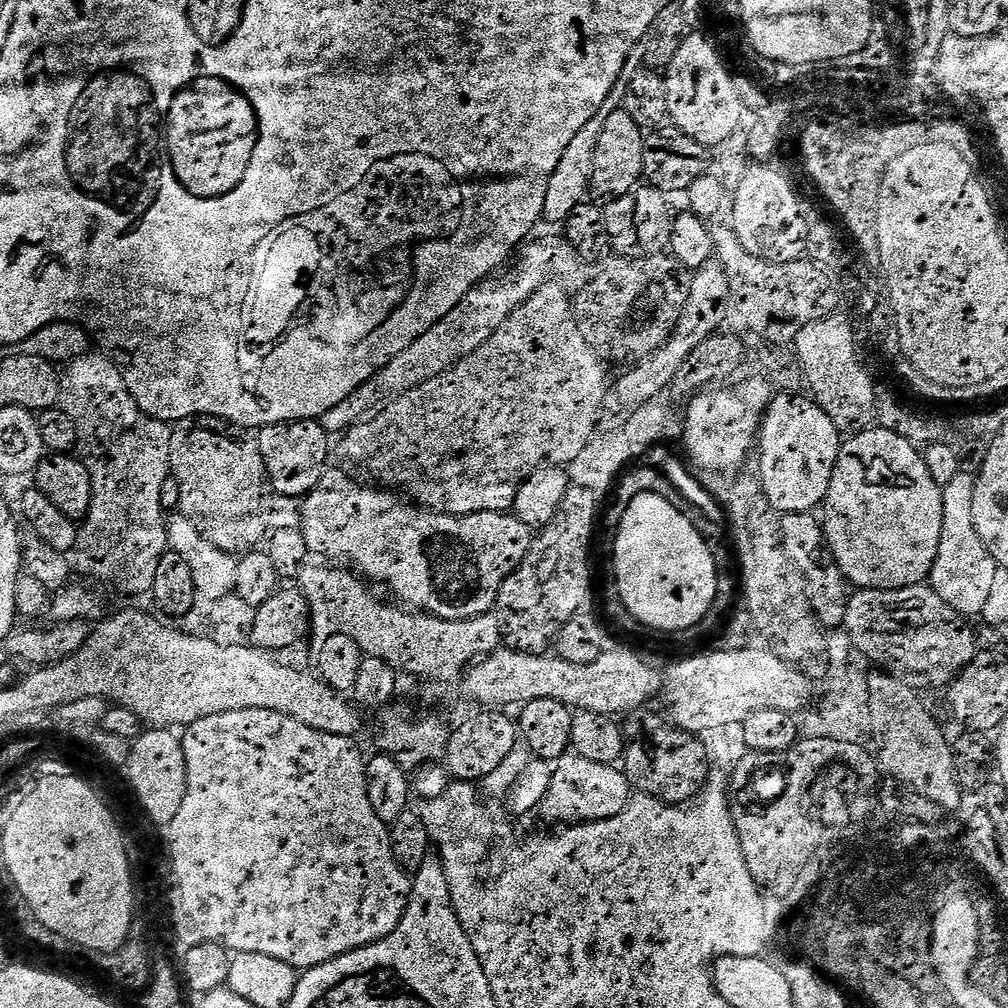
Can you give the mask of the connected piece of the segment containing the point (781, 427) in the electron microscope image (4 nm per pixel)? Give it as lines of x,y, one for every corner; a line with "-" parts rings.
773,395
772,402
768,406
768,411
764,414
764,422
760,426
760,435
758,437
758,456
760,452
760,484
764,487
764,496
768,499
769,506
777,508
777,513
780,514
794,512
811,513
813,510
819,509
821,505
823,505
824,499
828,497
830,482
832,481
832,475
836,469
838,454
840,453
840,445
842,443
842,435
840,436
840,432
842,432
841,425
832,421
827,413
819,407
815,399
809,398
807,395
804,396

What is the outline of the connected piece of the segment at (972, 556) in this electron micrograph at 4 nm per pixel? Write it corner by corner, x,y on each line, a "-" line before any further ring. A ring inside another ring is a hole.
960,472
943,485
944,514
942,516
942,538
939,540
938,554
928,579
929,587
948,606
960,615
971,618
981,615
988,603
993,584
1000,568
986,547
988,541
978,536
974,527
974,490
975,479
971,472
-
952,562
960,562
960,570
952,570

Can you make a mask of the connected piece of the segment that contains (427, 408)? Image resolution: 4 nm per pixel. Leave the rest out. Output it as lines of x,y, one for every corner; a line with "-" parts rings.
544,284
534,294
530,294
530,298
526,298
526,302
522,302
522,306
518,306
518,310
514,310
514,314
510,314
510,318
506,318
502,326
498,326
496,333
487,342
478,346
474,354
459,360
449,372
442,373
438,378
430,378
430,382
422,382
422,386
402,393
391,402
385,403
371,418
349,428
343,437
345,458
353,460
358,467
365,468
381,485
403,490
420,507
427,508
430,512
445,512
451,516
508,512
515,505
518,490
530,478
530,474
534,474
539,468
572,466
576,459
580,460
586,451
588,435
598,429
600,411
607,396
609,382
608,374
602,374
600,365
596,363
595,352
590,343
582,338
582,330
576,321
573,297
568,297
567,290
561,284

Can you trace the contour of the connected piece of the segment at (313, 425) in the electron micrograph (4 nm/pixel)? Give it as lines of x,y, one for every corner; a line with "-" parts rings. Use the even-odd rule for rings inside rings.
319,419
290,420
286,424
271,424
259,429
258,439
262,458
266,462
268,478
280,496
303,498
321,487
320,475
328,460
330,433
322,427

